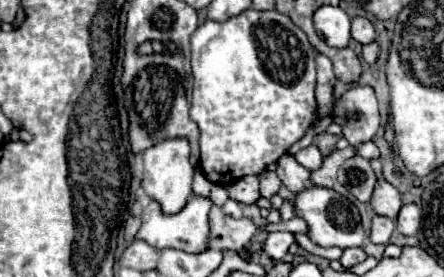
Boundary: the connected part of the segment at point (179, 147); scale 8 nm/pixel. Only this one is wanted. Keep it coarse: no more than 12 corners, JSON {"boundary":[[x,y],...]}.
{"boundary":[[160,142],[144,154],[144,192],[164,214],[192,194],[190,146]]}

